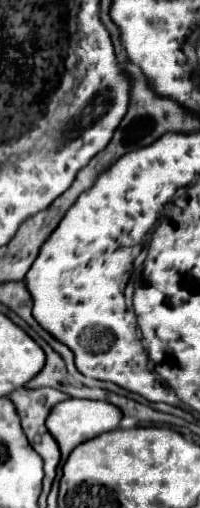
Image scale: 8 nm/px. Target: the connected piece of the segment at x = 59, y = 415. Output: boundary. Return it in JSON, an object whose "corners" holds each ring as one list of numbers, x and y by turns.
{"corners":[[69,398,69,400,59,402,51,410,51,414,47,418,47,428,53,434,53,438,57,440,59,448,61,448,61,456,65,460,77,444,81,444,85,440,91,440,91,438,95,438,95,436,99,436,103,432,109,432,109,430,119,428,121,418,123,418,123,412,115,404,111,404,111,402,105,402,105,400,101,402,101,400]]}

